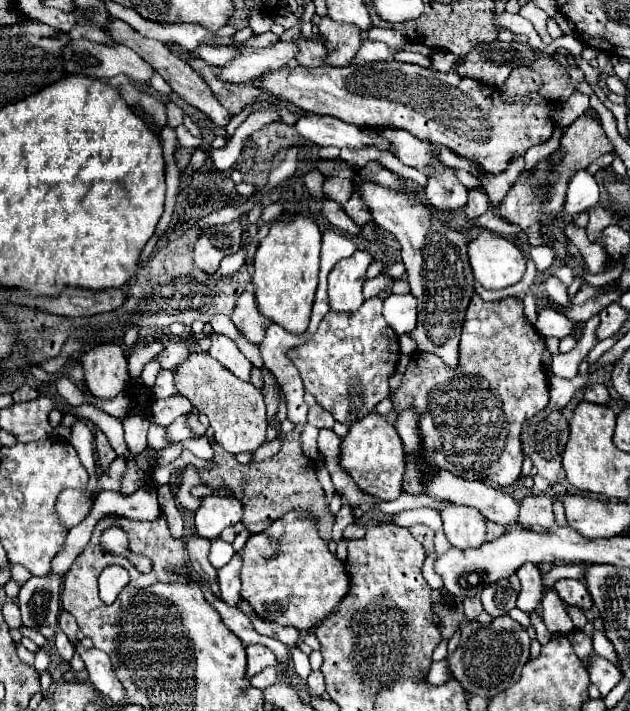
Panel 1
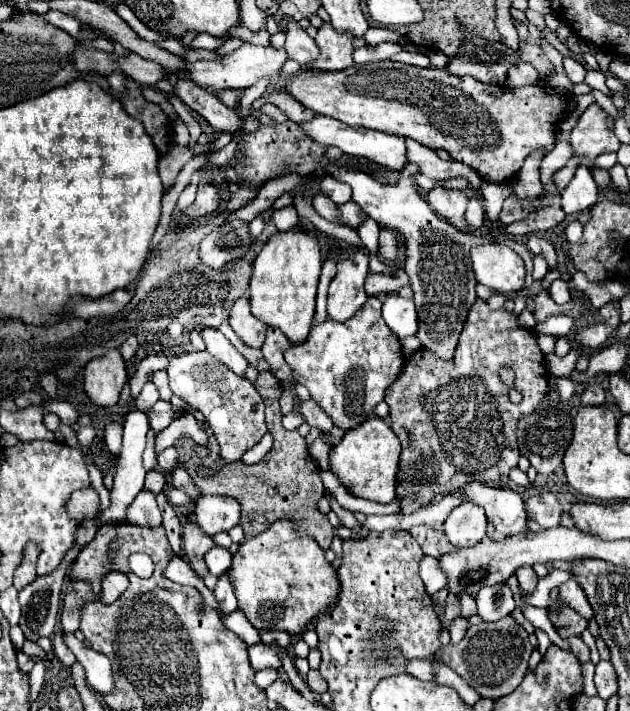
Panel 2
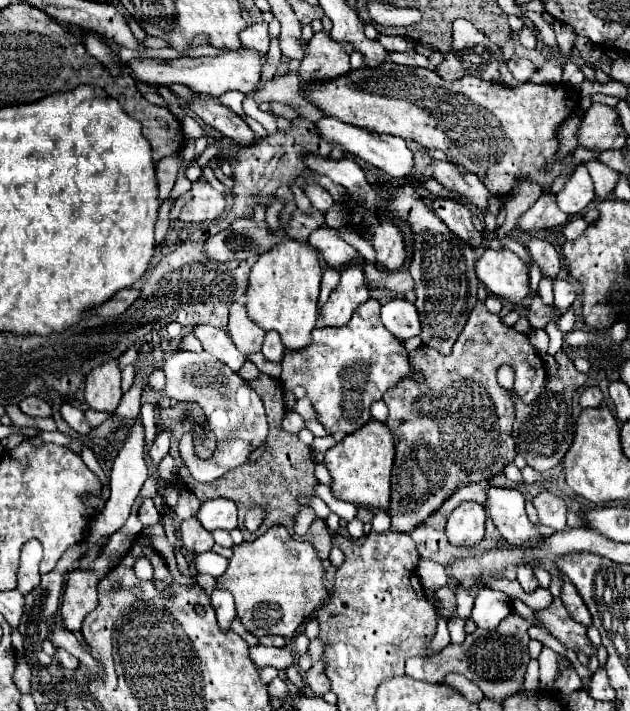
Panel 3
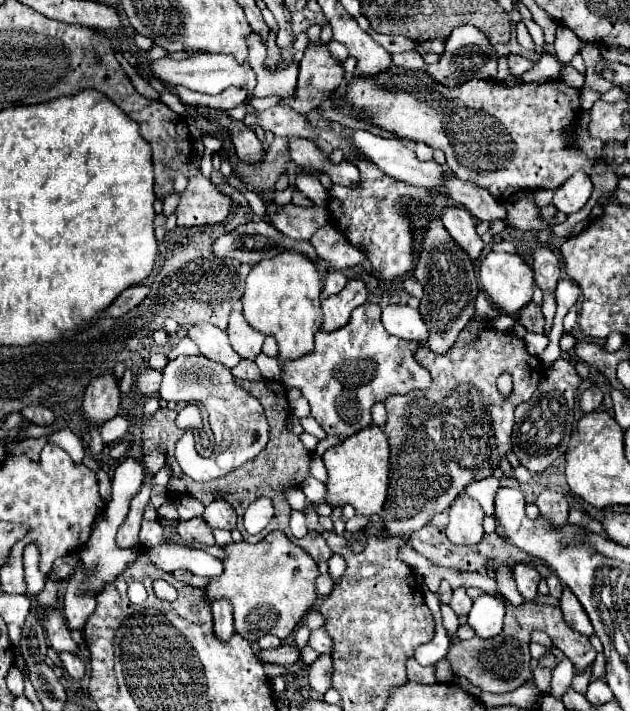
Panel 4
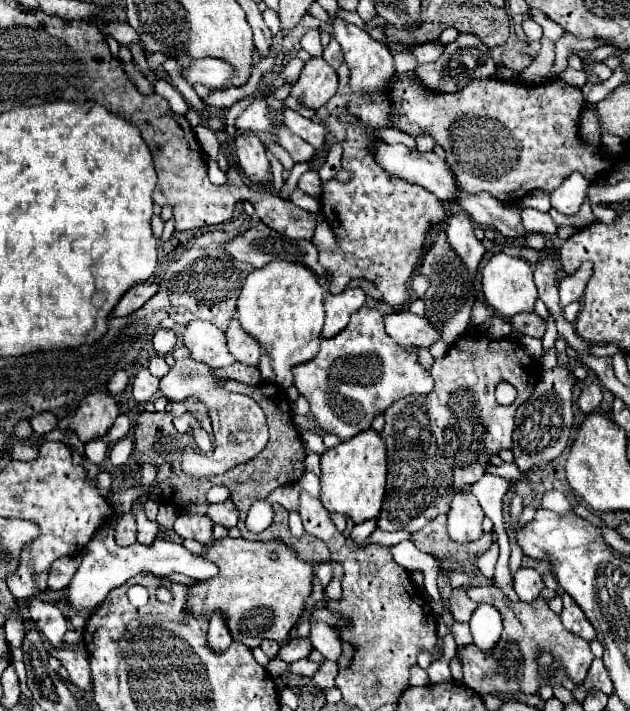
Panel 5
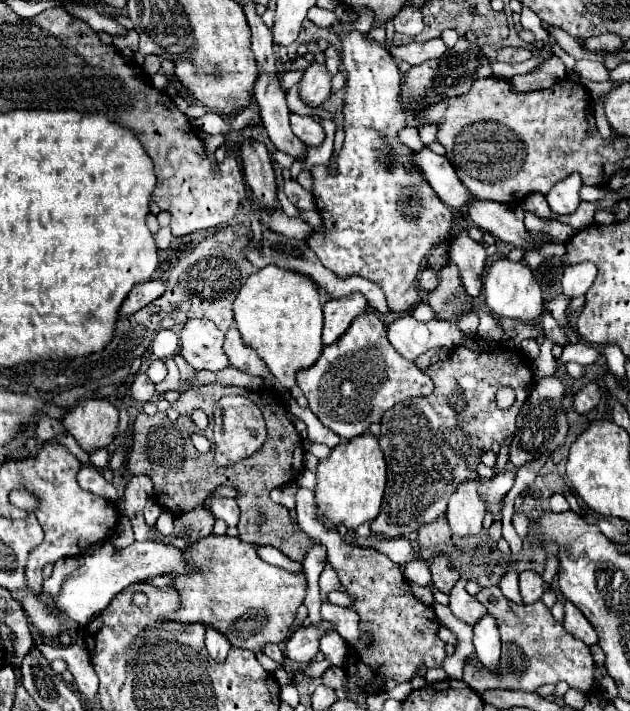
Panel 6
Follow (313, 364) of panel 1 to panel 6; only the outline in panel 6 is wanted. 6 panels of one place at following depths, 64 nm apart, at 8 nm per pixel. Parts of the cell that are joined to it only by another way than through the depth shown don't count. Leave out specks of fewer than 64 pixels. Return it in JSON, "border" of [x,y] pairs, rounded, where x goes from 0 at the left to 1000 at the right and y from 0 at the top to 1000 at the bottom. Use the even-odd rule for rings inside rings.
{"border":[[[590,439],[568,444],[552,467],[530,484],[514,487],[505,509],[492,520],[473,523],[470,532],[505,591],[549,619],[581,610],[584,599],[603,594],[606,582],[625,568],[686,554],[686,534],[619,487],[613,459]]]}

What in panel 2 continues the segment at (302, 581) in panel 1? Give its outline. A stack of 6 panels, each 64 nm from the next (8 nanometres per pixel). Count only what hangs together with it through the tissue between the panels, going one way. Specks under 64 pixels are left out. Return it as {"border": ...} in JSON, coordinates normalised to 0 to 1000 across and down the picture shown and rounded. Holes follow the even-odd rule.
{"border":[[[441,731],[419,751],[387,759],[368,782],[362,813],[378,841],[378,858],[406,886],[444,886],[463,895],[514,864],[540,833],[537,807],[517,790],[514,774],[498,757],[467,745],[460,731]]]}

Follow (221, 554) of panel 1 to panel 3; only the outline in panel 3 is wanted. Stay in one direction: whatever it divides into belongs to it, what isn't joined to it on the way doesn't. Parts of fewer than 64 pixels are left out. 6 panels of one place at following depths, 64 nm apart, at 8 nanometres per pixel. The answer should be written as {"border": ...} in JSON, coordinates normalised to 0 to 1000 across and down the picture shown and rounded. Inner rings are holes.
{"border":[[[321,776],[305,785],[305,793],[314,807],[333,807],[333,810],[346,813],[359,802],[362,788],[356,782],[340,779],[340,776]]]}

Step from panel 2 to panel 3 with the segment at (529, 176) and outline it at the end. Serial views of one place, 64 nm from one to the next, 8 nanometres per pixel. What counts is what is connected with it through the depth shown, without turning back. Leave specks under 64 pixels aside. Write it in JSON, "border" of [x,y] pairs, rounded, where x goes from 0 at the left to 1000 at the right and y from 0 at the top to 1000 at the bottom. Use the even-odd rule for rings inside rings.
{"border":[[[829,253],[819,267],[813,267],[800,284],[800,293],[803,293],[803,312],[797,315],[797,321],[787,323],[789,335],[797,342],[800,349],[813,352],[816,356],[829,364],[830,368],[840,376],[844,371],[844,364],[841,357],[832,347],[819,347],[816,340],[806,340],[808,335],[805,333],[806,326],[819,323],[822,321],[822,309],[825,304],[857,278],[860,273],[860,262],[857,259],[844,259],[841,253]]]}

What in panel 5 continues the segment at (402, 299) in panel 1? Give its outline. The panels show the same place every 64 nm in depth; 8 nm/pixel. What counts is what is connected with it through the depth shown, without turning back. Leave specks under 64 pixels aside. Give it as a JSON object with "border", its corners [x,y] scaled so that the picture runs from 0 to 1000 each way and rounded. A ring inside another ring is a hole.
{"border":[[[651,436],[619,442],[610,447],[610,453],[613,470],[638,489],[683,489],[689,481],[695,481],[695,461]]]}

